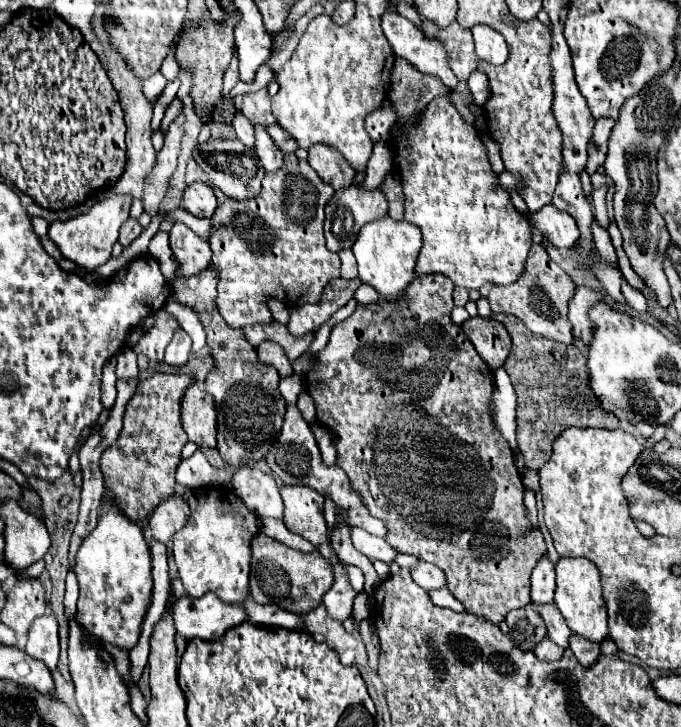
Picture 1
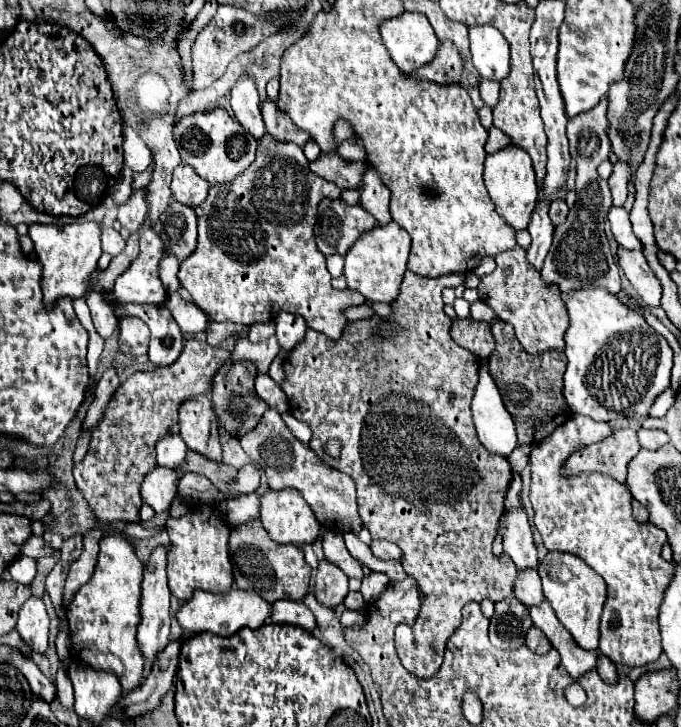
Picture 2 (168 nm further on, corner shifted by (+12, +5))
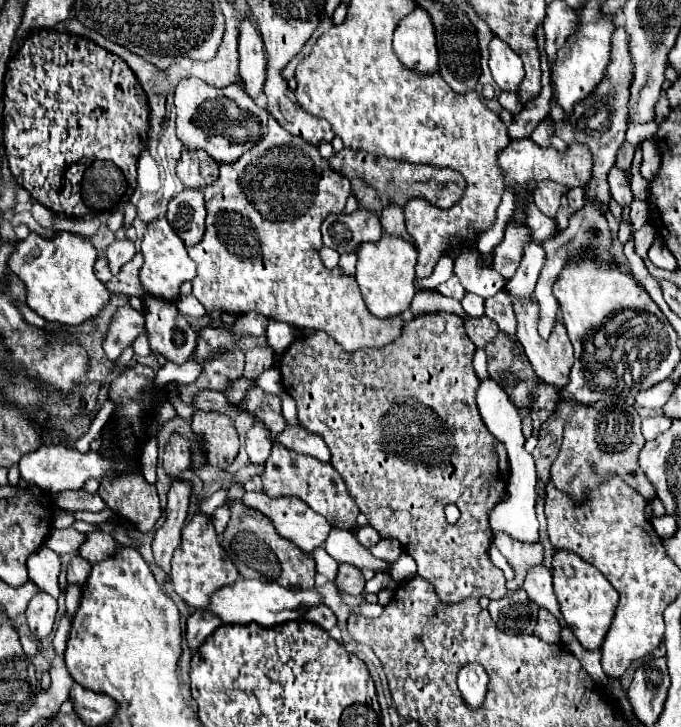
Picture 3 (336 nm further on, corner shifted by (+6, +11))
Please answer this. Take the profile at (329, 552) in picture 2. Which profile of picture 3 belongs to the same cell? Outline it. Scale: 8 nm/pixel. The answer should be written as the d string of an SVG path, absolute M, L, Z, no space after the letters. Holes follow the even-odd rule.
M332 529L328 539L324 541L324 549L338 563L350 563L350 565L354 565L358 569L370 567L374 571L386 571L388 569L388 563L378 561L366 547L362 547L358 543L358 539L352 535L352 531Z

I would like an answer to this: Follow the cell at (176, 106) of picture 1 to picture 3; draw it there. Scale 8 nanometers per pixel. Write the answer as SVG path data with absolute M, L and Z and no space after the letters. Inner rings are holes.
M138 253L134 257L134 261L130 261L128 265L124 265L124 269L114 275L106 287L110 289L110 293L116 293L116 295L126 295L126 297L140 297L140 299L146 299L146 297L152 297L144 285L140 283L140 269L142 269L142 255Z

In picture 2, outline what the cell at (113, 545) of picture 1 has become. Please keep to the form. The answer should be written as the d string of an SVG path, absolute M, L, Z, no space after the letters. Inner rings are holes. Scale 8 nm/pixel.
M110 533L100 539L100 553L94 575L76 591L74 599L66 607L66 619L74 641L74 661L90 665L98 671L116 673L124 693L136 689L144 673L144 657L136 643L142 573L144 565L136 557L134 547L120 533Z

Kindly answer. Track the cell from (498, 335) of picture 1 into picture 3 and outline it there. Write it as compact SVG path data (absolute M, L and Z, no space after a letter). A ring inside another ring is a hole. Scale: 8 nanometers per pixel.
M466 317L464 327L466 327L466 333L472 339L472 343L480 349L498 335L498 325L494 325L494 321L490 321L488 317L476 317L476 319Z

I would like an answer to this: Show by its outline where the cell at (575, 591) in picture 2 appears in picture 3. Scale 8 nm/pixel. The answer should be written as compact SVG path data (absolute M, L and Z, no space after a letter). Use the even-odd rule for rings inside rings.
M558 551L554 555L552 577L554 577L554 595L560 603L562 617L566 619L570 631L586 649L600 649L618 605L618 591L594 565L586 563L584 559L568 551Z

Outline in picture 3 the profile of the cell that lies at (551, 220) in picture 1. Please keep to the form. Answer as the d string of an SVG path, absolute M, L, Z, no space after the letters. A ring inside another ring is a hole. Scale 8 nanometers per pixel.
M574 187L568 191L568 201L572 209L582 209L582 205L586 205L586 197L584 197L584 189L582 187Z

